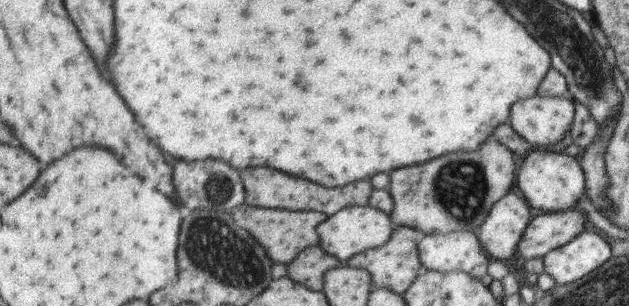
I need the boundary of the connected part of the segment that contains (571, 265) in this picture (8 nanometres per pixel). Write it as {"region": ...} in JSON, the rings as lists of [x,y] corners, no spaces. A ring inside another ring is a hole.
{"region":[[[591,228],[542,256],[543,272],[560,286],[577,281],[613,257],[608,239]]]}

